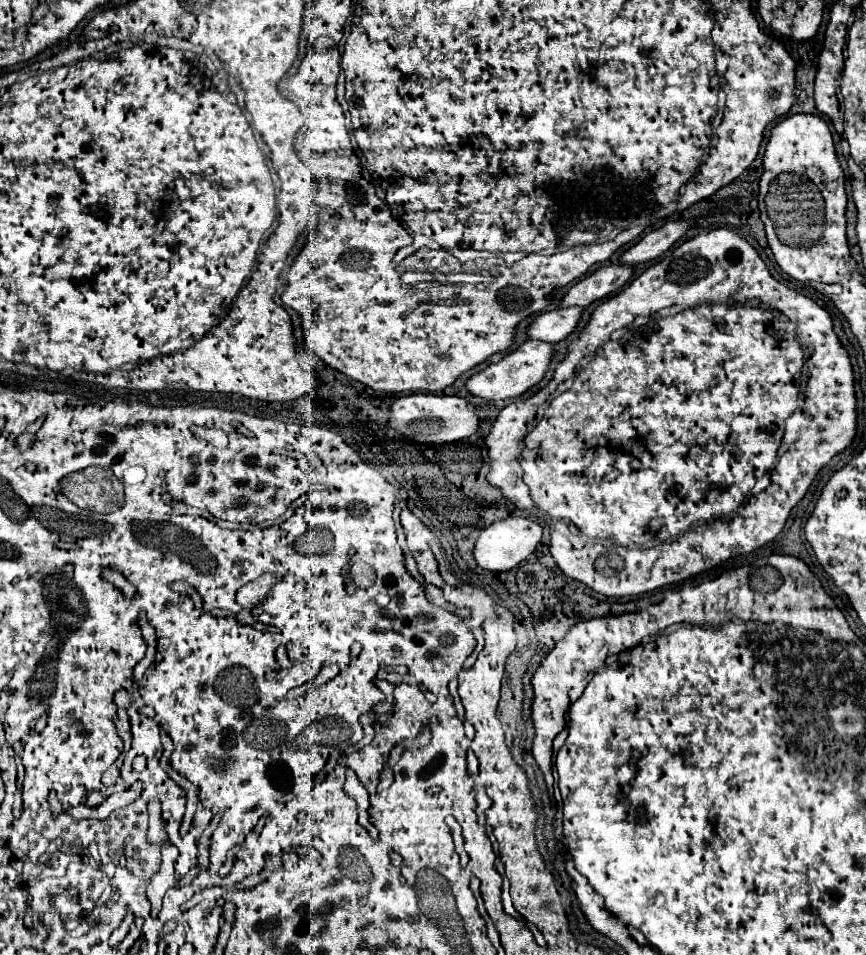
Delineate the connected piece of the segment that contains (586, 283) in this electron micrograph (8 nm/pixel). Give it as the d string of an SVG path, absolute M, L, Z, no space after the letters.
M609 264L609 266L601 266L599 270L595 270L591 276L579 280L575 286L569 288L569 292L563 296L561 306L589 306L597 300L603 300L615 292L619 292L619 288L623 288L629 278L633 276L633 266L625 266L625 264Z

